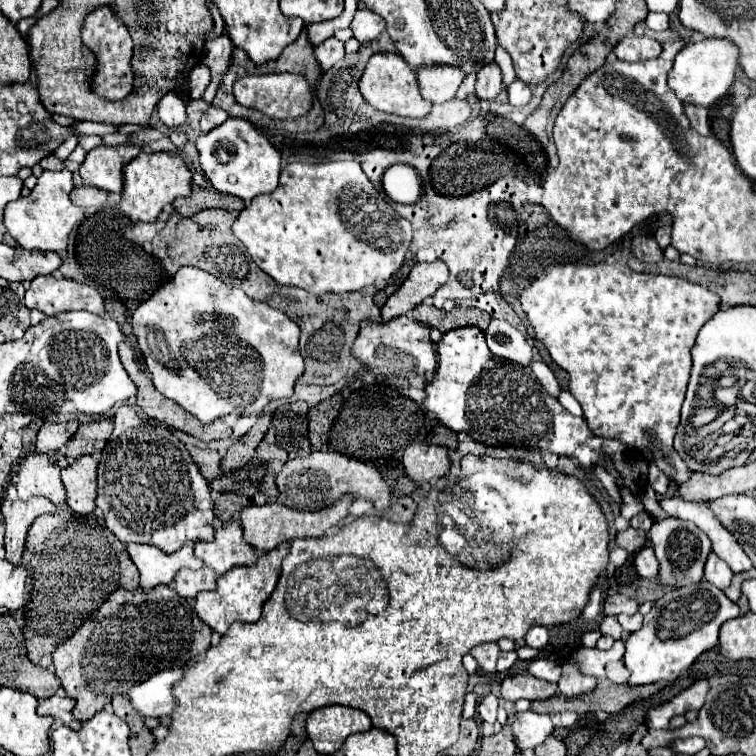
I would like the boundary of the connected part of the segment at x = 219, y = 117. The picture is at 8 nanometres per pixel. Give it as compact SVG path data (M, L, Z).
M210 107L208 111L204 111L204 113L202 113L200 129L202 129L202 133L208 133L210 129L214 129L214 127L222 125L226 119L228 119L228 115L226 115L222 109L218 109L218 107Z

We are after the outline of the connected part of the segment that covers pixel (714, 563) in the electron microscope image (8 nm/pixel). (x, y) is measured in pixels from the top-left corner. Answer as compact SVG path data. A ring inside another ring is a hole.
M710 553L708 555L708 561L706 561L706 567L704 567L704 577L714 583L718 589L726 589L732 581L732 571L730 567L716 555L716 553Z

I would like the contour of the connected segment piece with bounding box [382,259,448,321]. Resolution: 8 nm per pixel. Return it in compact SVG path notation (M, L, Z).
M437 259L432 263L416 263L402 283L402 287L390 295L382 307L382 321L390 321L398 315L406 315L426 297L432 297L438 287L448 281L448 265Z

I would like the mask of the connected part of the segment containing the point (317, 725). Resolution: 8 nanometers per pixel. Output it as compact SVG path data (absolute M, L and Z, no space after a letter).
M328 705L312 711L306 719L306 731L318 753L336 753L348 735L372 729L372 721L364 711L354 707Z

